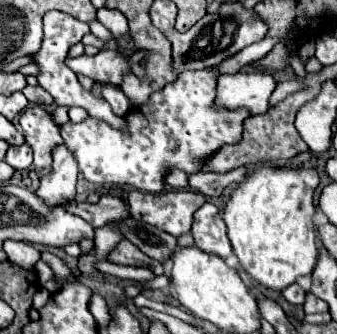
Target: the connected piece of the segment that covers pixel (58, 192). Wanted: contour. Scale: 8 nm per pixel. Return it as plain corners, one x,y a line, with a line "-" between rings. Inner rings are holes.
57,144
51,156
53,156
53,170
47,178
41,178
39,190
35,194
47,200
47,204
59,206
65,200
75,198
75,182
77,182
79,166
75,154
69,152
65,144

